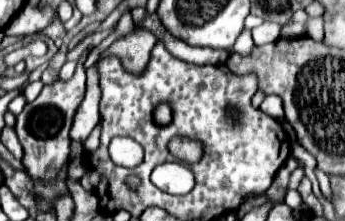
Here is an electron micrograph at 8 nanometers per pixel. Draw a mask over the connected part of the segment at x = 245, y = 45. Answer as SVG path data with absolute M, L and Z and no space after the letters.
M245 29L245 33L237 39L237 43L233 45L233 49L235 49L239 55L249 55L249 51L253 51L253 47L255 47L255 43L253 43L253 39L251 39L251 31L247 31L247 29Z

